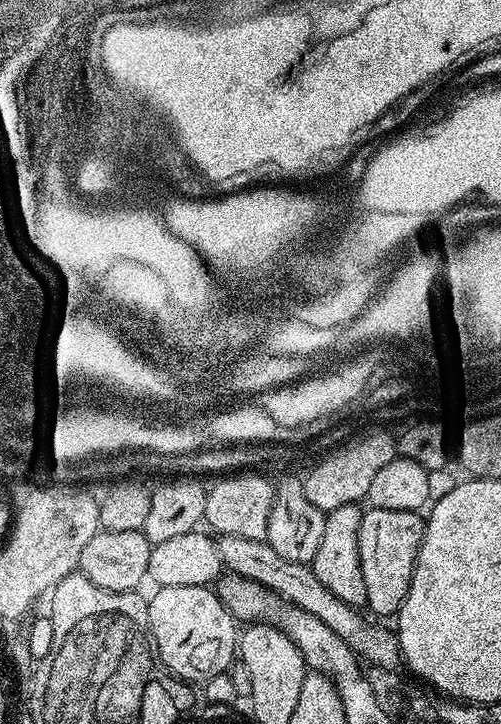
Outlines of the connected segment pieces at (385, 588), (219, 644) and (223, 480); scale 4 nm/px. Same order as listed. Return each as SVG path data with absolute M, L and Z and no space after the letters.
M369 507L358 530L358 554L362 562L362 578L366 578L366 605L369 613L395 617L410 590L412 567L424 537L425 517L410 510L382 510Z
M170 586L156 588L148 600L148 617L152 631L152 643L156 646L156 655L161 664L173 677L203 682L219 672L228 672L238 652L238 624L228 613L219 595L208 586Z
M251 470L239 474L225 474L213 479L207 485L208 493L203 523L209 524L207 527L217 537L233 536L234 538L267 540L270 510L274 506L277 489L277 485L271 484L268 480L271 479L267 475Z

